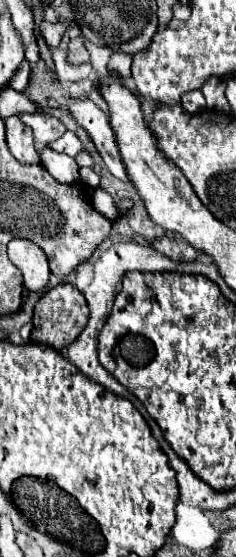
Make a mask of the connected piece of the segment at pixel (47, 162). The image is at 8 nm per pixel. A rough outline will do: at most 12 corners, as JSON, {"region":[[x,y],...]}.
{"region":[[51,149],[41,153],[43,167],[63,185],[81,183],[73,157]]}

